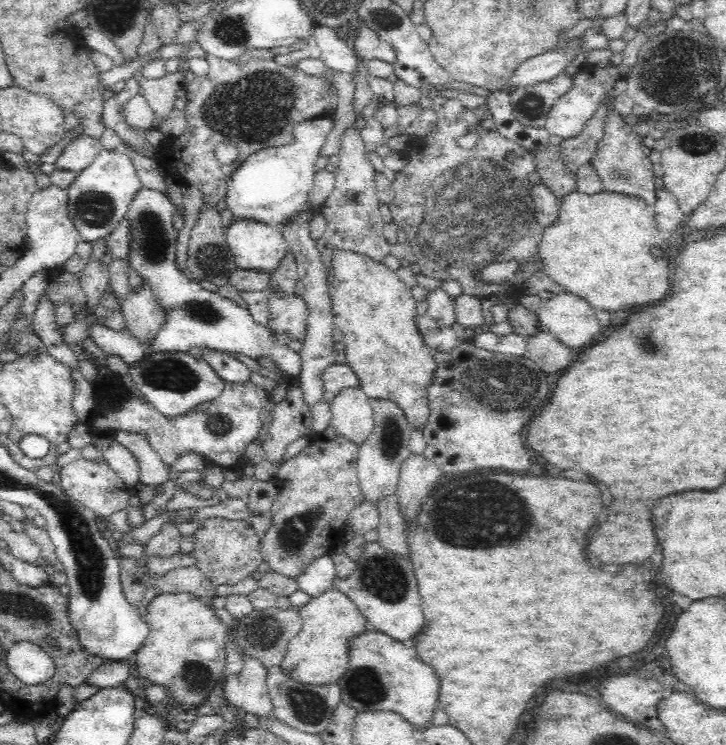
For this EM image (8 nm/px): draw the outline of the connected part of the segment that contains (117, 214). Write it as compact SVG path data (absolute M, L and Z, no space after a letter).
M102 147L67 189L67 210L81 241L92 243L112 233L124 220L130 203L144 189L142 180L122 147Z

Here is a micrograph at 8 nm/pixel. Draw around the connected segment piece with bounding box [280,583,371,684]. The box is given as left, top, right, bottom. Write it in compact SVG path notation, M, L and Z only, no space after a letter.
M336 583L320 596L311 598L298 611L303 625L290 641L286 656L280 664L281 670L305 684L337 683L348 671L349 644L371 629L369 620L358 610L356 603L336 587Z

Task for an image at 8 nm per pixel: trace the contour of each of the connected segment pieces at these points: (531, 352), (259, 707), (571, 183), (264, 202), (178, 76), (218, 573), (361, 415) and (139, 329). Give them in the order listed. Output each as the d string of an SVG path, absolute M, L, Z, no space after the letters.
M538 330L527 338L527 356L546 374L556 374L572 364L572 350L549 333Z
M246 656L242 673L226 678L222 689L225 699L239 711L254 714L265 722L277 720L267 684L267 671L257 660Z
M551 144L548 150L534 155L534 169L541 176L541 184L559 203L576 191L575 175L565 170L560 162L558 146Z
M328 115L302 122L295 131L296 144L263 148L246 158L238 169L228 175L225 178L225 198L234 220L254 221L280 231L303 221L311 223L319 215L318 207L309 198L316 173L314 164L332 127L332 119Z
M189 59L186 60L186 64L179 64L177 72L167 72L166 76L158 80L146 80L140 76L140 72L133 76L140 83L139 92L146 97L158 122L168 122L172 118L176 106L176 92L186 82L188 61Z
M208 516L199 523L200 525L192 534L194 548L190 555L195 560L196 570L202 573L203 579L207 580L210 586L233 585L246 578L259 577L258 566L263 562L259 551L261 538L249 520L230 520L221 516Z
M359 387L340 392L330 405L332 405L331 426L334 432L339 438L359 449L374 432L371 400Z
M141 287L136 292L130 290L119 309L128 334L142 346L151 348L158 334L159 324L163 321L163 310L151 298L150 292Z

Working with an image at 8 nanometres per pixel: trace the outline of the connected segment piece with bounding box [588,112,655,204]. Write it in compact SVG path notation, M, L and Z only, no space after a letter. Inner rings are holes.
M608 112L605 133L597 142L597 147L588 162L594 169L595 174L599 177L604 193L634 197L636 199L642 199L649 204L655 202L655 175L652 172L652 161L642 151L642 145L634 129L624 123L624 119L622 120L616 112ZM618 166L626 169L626 173L628 173L626 178L615 178L613 168Z

